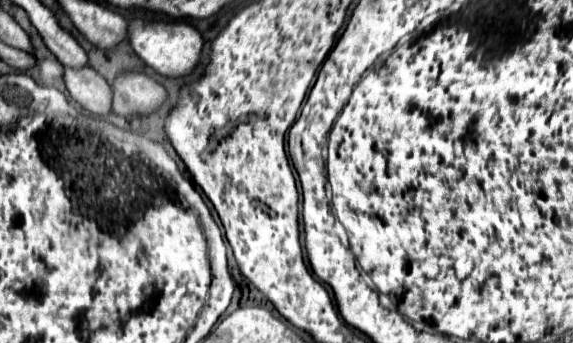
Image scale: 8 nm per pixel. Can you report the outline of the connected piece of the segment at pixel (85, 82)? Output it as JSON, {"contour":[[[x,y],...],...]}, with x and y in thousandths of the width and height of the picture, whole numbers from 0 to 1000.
{"contour":[[[157,190],[112,195],[112,242],[122,283],[164,335],[192,324],[192,248]]]}

